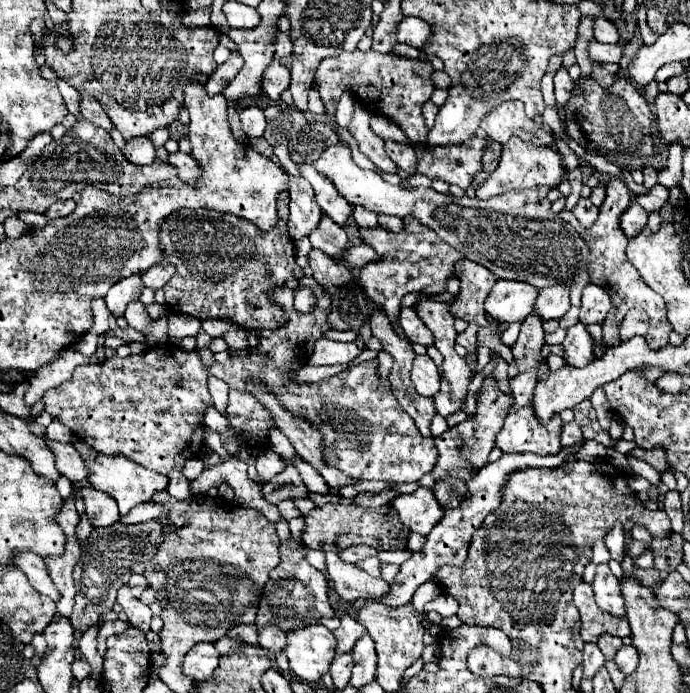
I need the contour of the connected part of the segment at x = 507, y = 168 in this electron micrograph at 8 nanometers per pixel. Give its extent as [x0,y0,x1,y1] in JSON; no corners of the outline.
[477,137,565,199]

